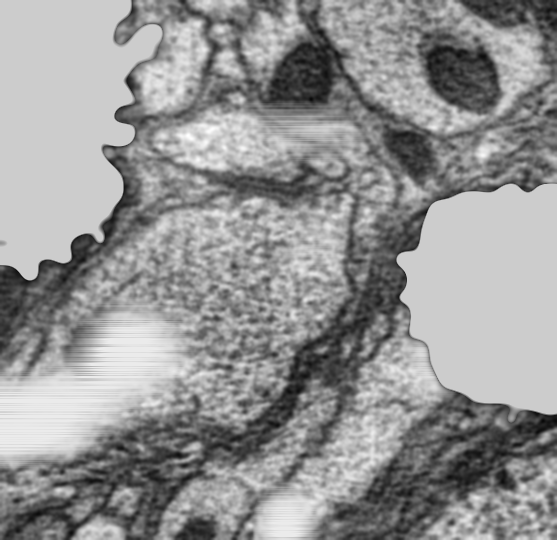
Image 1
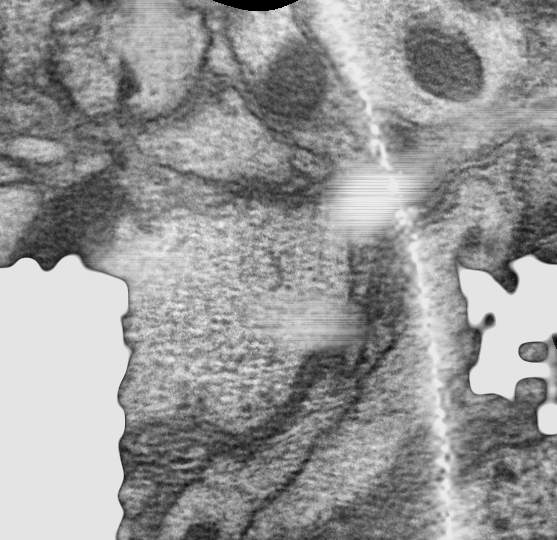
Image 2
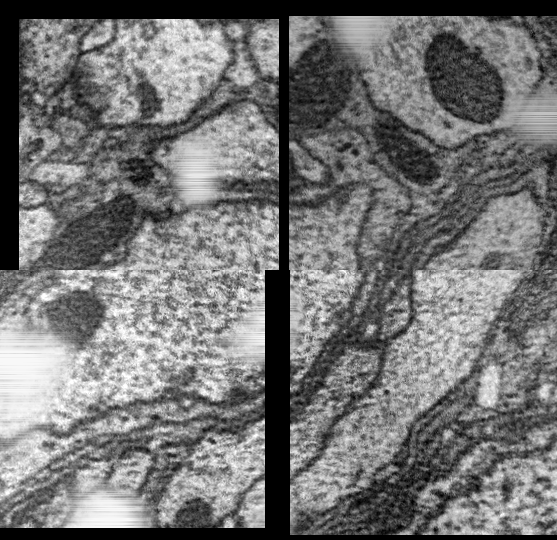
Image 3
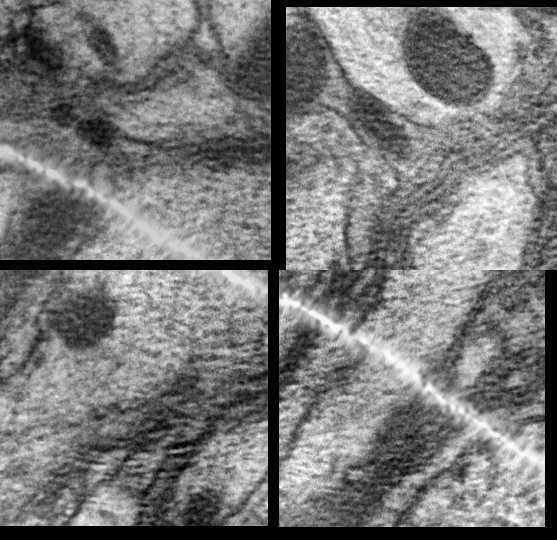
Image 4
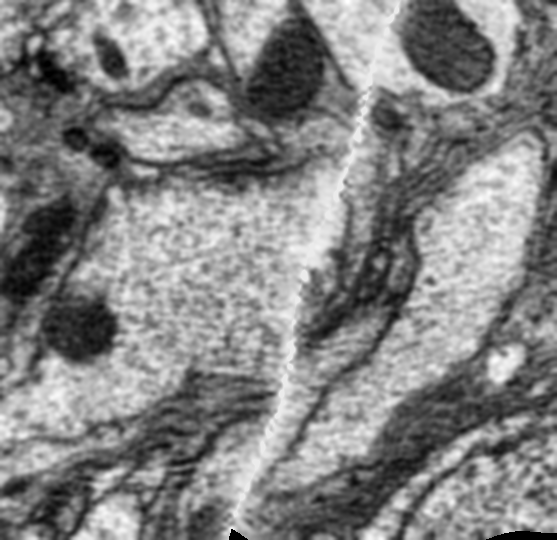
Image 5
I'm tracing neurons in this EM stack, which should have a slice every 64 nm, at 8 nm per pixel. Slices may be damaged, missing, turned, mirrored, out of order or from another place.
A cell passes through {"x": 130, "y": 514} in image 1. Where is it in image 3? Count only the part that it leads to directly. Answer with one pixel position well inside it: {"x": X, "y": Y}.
{"x": 126, "y": 480}

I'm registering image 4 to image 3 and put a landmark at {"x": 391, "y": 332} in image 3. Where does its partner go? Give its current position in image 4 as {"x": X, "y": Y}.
{"x": 354, "y": 320}

